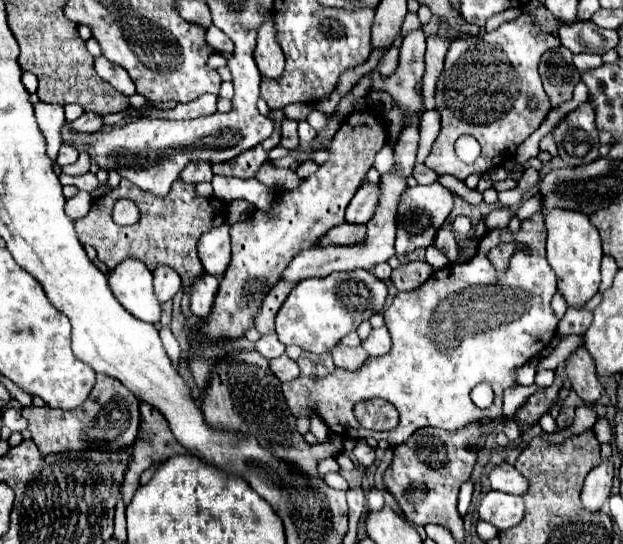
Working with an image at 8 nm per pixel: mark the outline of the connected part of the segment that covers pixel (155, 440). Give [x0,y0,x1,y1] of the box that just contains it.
[124,404,188,504]

